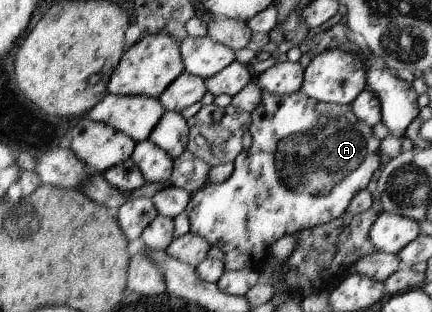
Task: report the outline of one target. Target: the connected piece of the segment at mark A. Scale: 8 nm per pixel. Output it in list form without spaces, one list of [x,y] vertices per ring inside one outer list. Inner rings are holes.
[[[261,89],[261,102],[259,102],[257,108],[253,110],[252,124],[249,126],[249,132],[252,136],[252,145],[239,154],[234,160],[234,171],[228,179],[225,179],[220,184],[214,184],[207,182],[197,192],[194,192],[191,196],[189,204],[187,204],[187,214],[190,222],[190,231],[193,234],[198,234],[201,238],[205,238],[209,242],[210,246],[217,246],[223,250],[225,258],[224,263],[225,271],[227,270],[243,270],[251,269],[255,272],[259,272],[261,275],[266,275],[265,266],[269,262],[269,258],[272,256],[271,246],[273,242],[277,242],[282,236],[289,234],[296,234],[301,230],[315,228],[322,224],[327,224],[336,218],[339,218],[343,213],[348,210],[348,204],[350,200],[363,189],[367,188],[367,184],[371,180],[375,170],[381,168],[383,164],[380,159],[380,140],[373,134],[373,129],[367,126],[363,120],[359,120],[352,110],[351,105],[341,106],[338,104],[329,104],[325,102],[315,101],[314,98],[308,97],[305,93],[299,89],[293,94],[271,94],[267,90]]]

